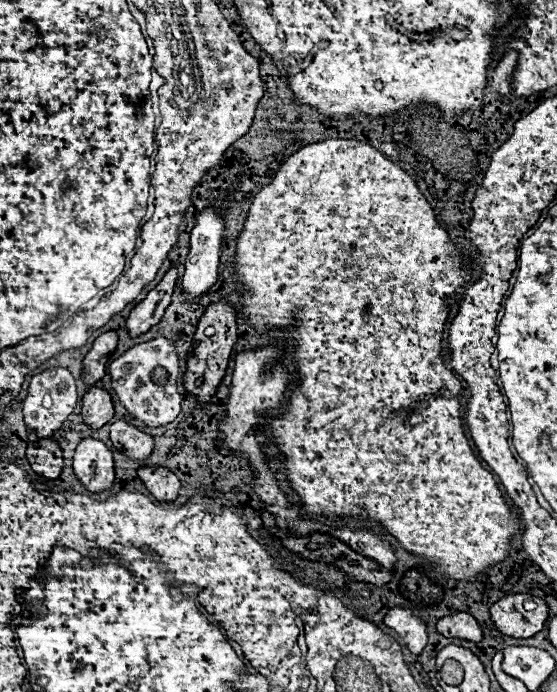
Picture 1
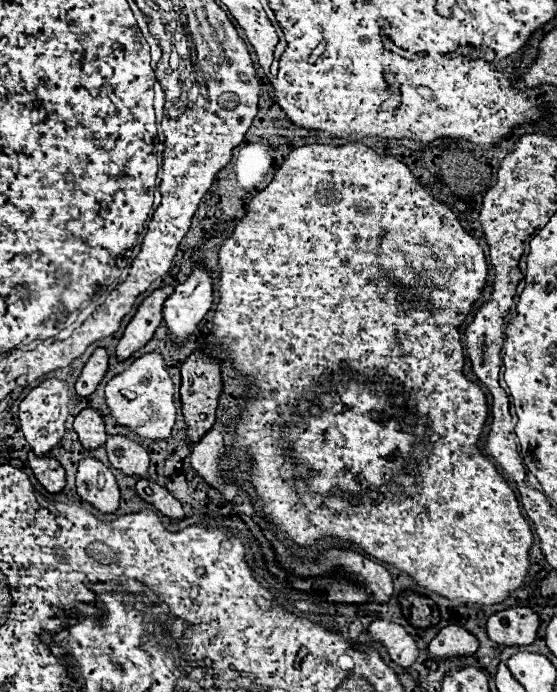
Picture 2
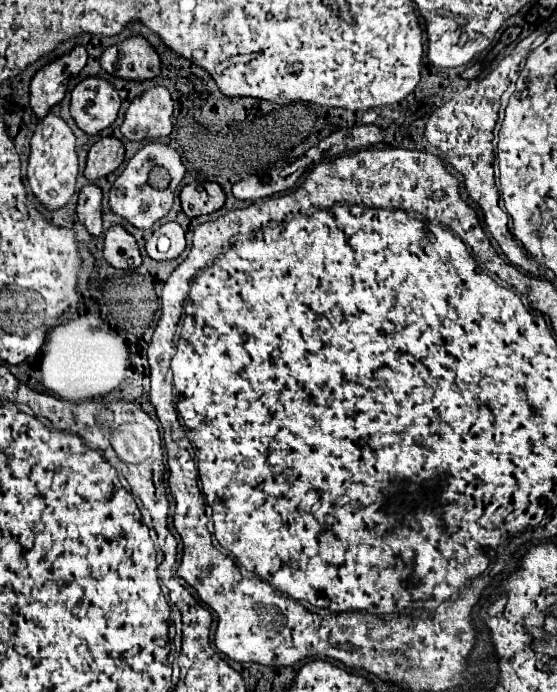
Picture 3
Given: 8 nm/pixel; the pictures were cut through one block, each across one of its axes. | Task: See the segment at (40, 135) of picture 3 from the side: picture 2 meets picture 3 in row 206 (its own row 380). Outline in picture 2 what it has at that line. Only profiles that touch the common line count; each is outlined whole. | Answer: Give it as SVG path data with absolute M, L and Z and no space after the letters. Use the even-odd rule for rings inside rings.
M58 378L44 380L40 386L30 390L30 394L20 402L20 426L24 432L24 438L30 442L36 456L46 456L64 436L66 418L68 418L68 404L70 404L70 392L66 390L66 384Z

